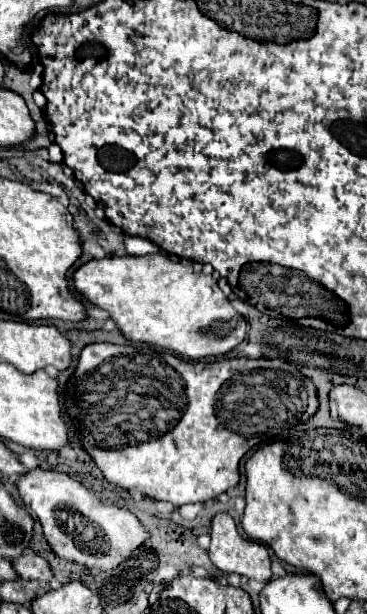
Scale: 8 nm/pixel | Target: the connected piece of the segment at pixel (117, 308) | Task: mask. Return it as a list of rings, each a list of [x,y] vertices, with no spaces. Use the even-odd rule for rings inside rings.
[[[164,252],[148,256],[110,256],[94,258],[76,268],[74,288],[94,306],[106,310],[128,342],[146,342],[180,354],[182,358],[220,356],[234,350],[246,338],[246,320],[238,316],[230,300],[218,288],[212,276],[194,272],[190,264],[172,262]]]

